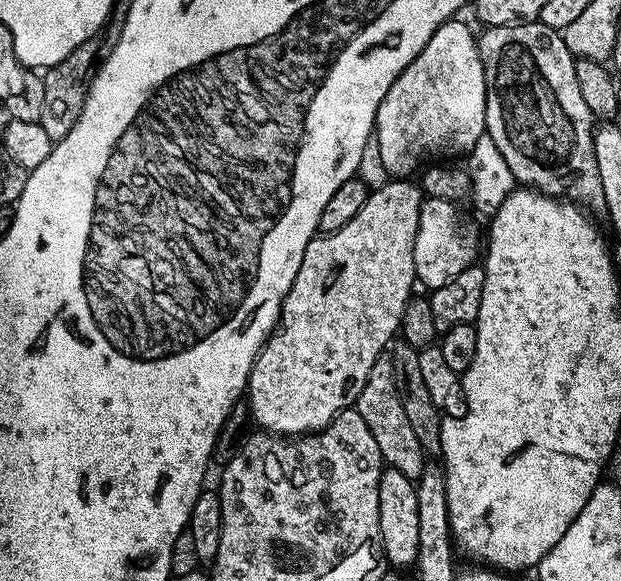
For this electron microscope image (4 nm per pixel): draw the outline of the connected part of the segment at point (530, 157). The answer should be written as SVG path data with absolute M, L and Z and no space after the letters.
M538 22L484 27L482 31L478 33L477 39L481 66L485 70L485 82L488 85L485 102L486 133L493 138L516 181L534 191L544 192L546 196L569 200L592 213L602 213L603 191L595 157L593 117L584 98L581 98L574 70L576 57L564 46L562 35L556 29Z

